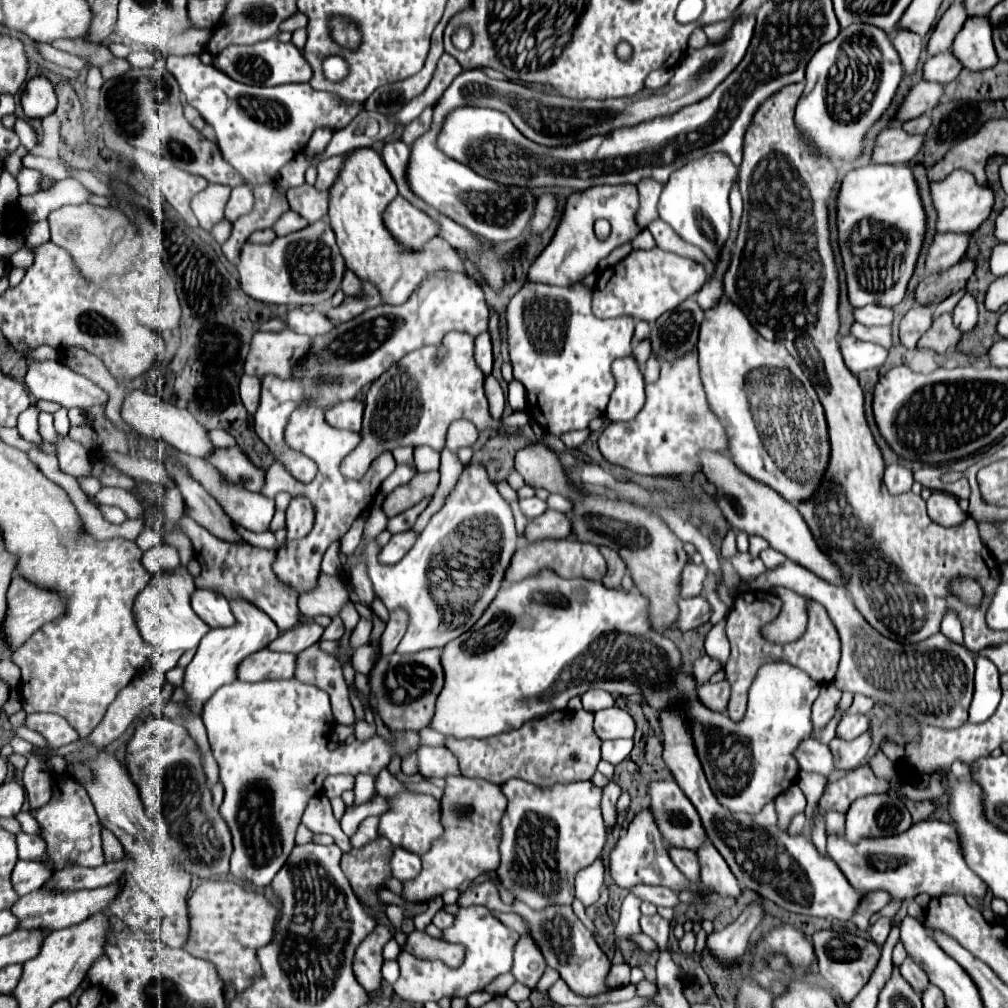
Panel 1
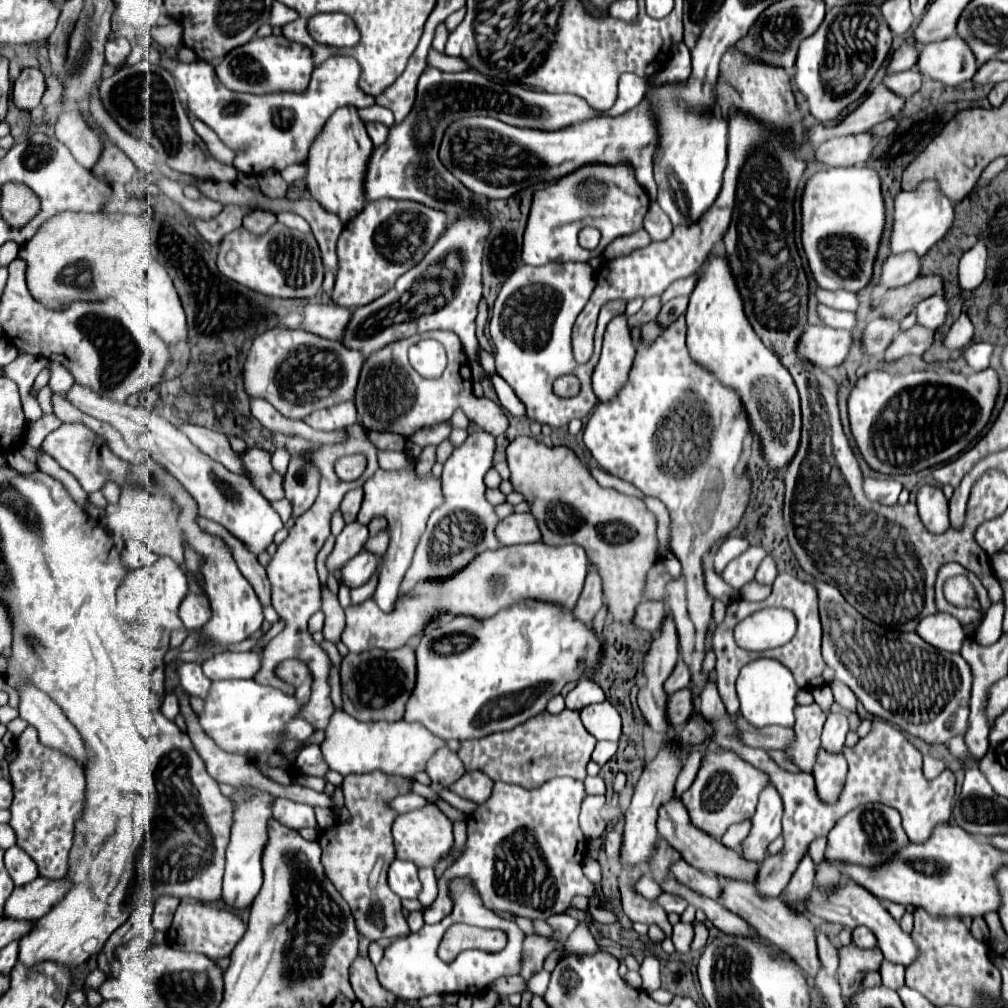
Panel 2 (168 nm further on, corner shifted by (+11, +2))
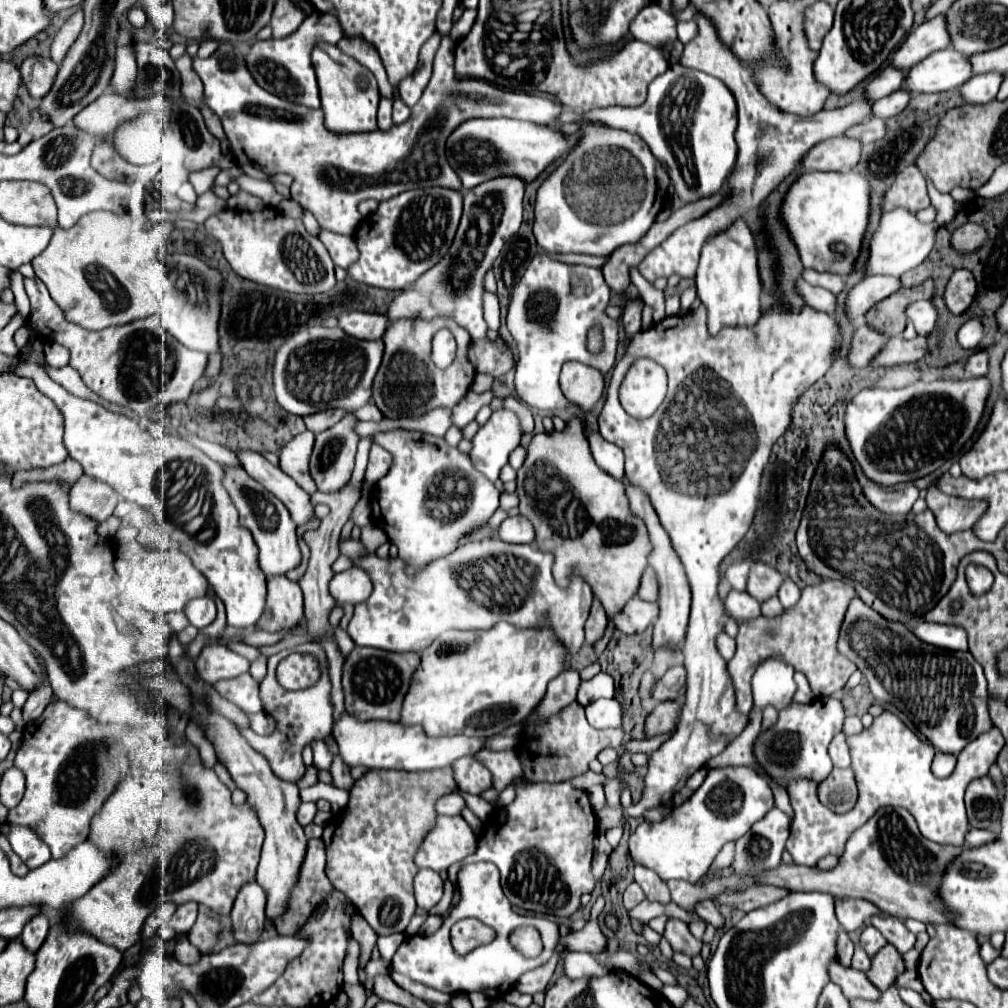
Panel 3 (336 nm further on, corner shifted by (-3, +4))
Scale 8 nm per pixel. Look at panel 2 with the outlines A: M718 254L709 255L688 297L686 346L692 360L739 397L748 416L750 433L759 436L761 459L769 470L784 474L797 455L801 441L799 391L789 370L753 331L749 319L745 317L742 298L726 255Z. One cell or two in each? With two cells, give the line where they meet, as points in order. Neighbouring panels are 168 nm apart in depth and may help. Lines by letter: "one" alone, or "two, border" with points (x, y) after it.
A: one

